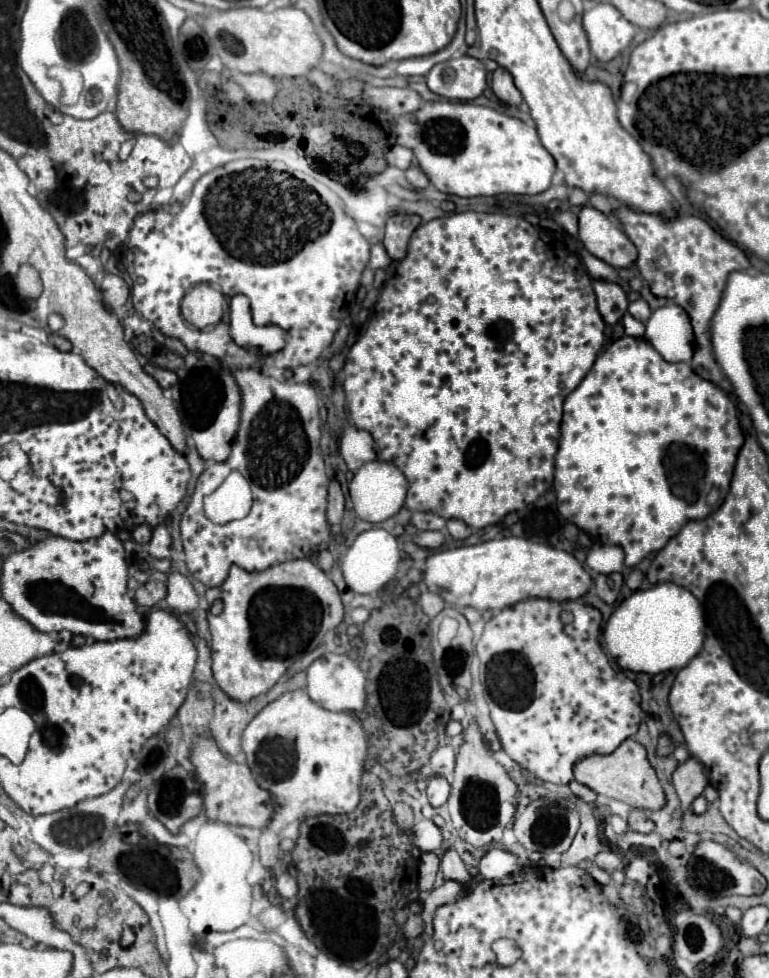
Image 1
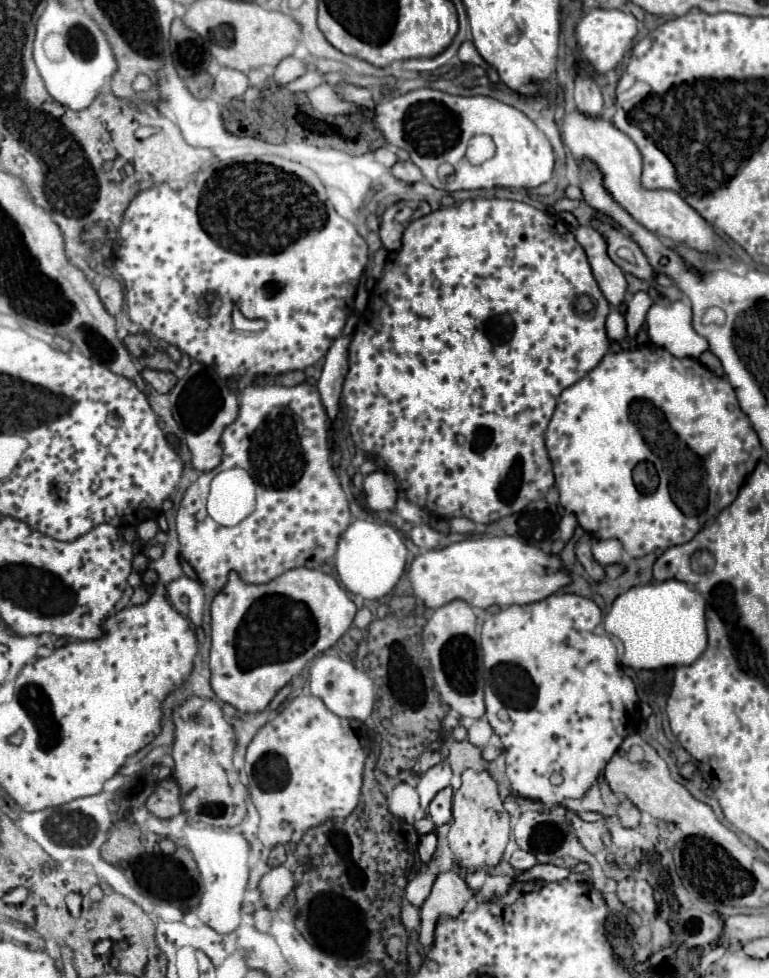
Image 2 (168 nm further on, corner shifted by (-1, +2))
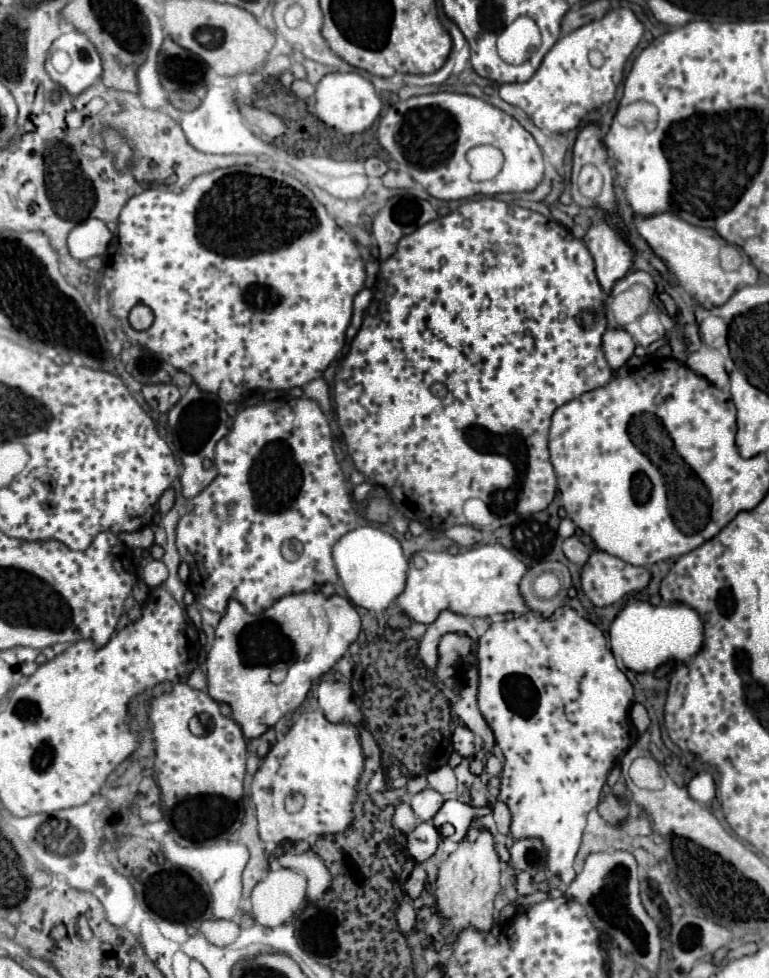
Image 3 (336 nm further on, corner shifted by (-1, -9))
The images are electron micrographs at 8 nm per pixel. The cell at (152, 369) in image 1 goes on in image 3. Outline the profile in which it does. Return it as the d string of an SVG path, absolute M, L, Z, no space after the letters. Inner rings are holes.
M146 384L142 394L148 406L160 414L168 412L180 400L180 390L176 384Z

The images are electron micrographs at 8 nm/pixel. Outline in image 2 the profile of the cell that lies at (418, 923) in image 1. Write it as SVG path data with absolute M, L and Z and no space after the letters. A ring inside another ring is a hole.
M404 903L404 905L402 905L400 919L402 919L404 927L406 927L408 931L412 931L412 929L416 929L416 927L420 925L420 909L414 907L414 905L410 905L410 903Z

